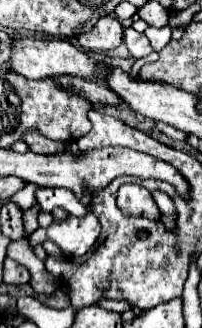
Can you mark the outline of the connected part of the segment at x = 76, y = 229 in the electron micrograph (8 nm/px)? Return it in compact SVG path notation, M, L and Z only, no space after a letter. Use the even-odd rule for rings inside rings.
M88 211L88 215L82 219L70 215L62 223L52 223L48 229L36 229L28 237L28 243L34 249L44 241L54 241L66 257L80 257L96 243L100 231L100 221L96 215L92 215L92 211Z

